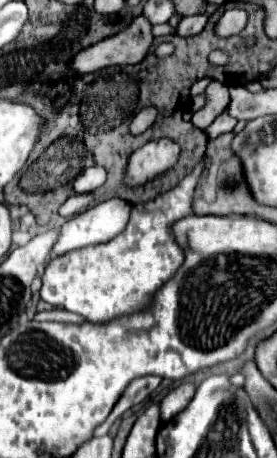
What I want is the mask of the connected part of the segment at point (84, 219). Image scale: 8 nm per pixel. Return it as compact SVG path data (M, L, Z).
M112 198L76 214L62 226L58 244L52 252L56 256L64 256L66 252L112 240L126 228L130 208L132 206L126 200Z

